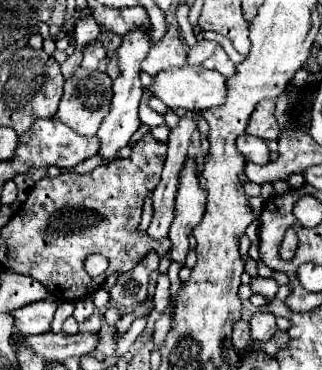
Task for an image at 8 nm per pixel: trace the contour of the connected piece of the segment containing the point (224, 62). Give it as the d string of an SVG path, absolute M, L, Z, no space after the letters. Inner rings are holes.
M217 47L215 55L209 57L203 65L205 65L207 69L225 69L225 71L223 71L225 77L231 77L231 75L235 73L235 65L233 65L233 61L227 57L227 53L223 51L223 47ZM227 69L229 69L229 71L227 71Z

